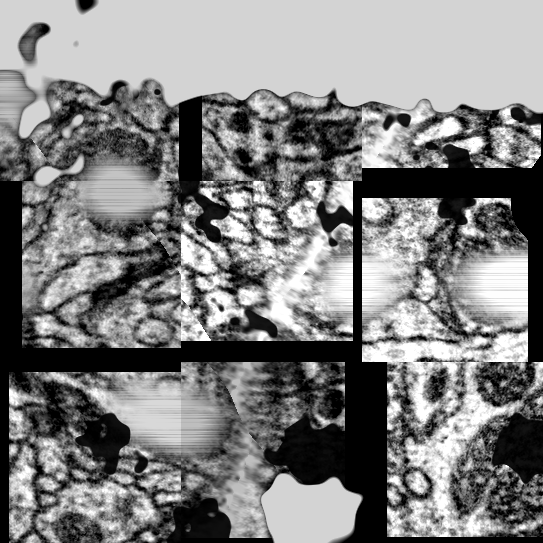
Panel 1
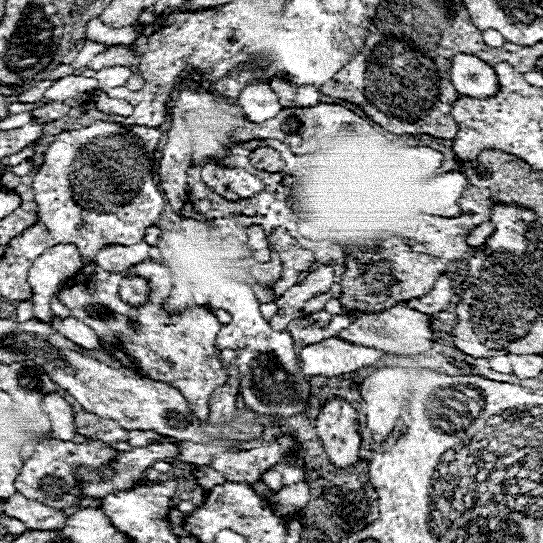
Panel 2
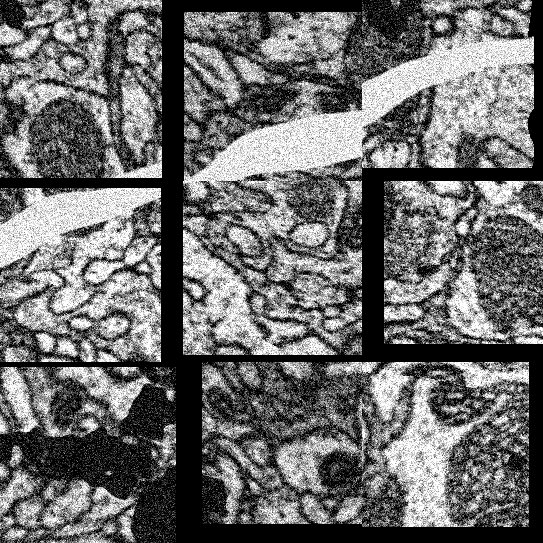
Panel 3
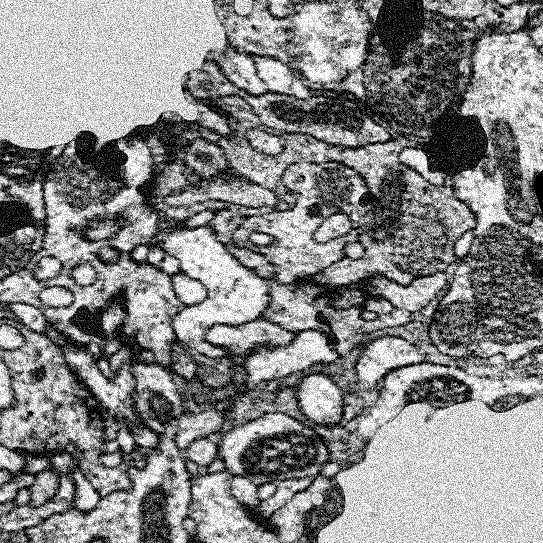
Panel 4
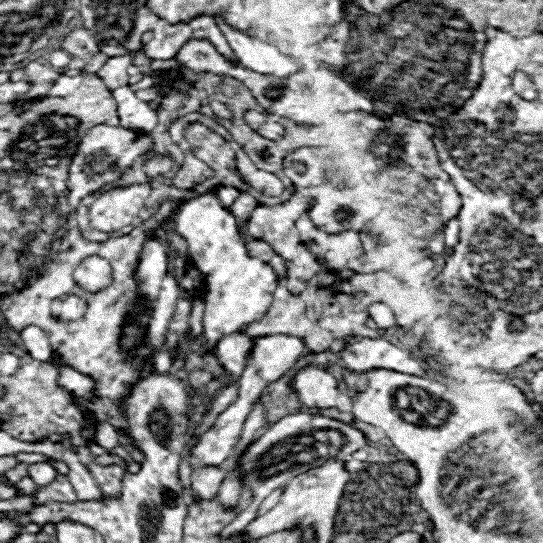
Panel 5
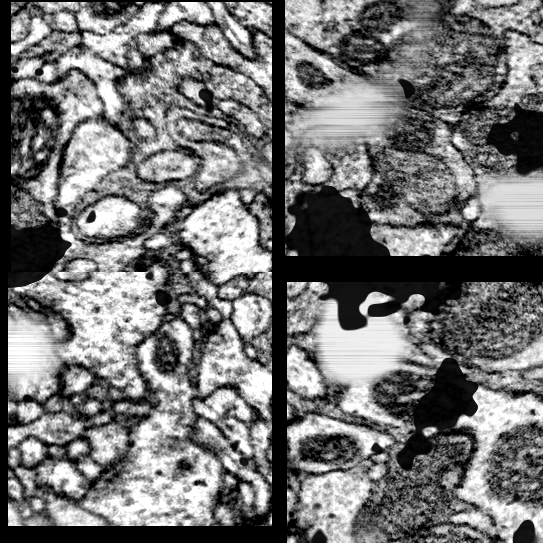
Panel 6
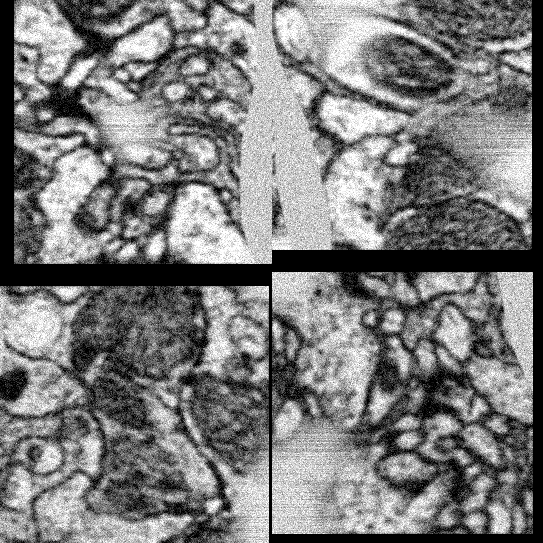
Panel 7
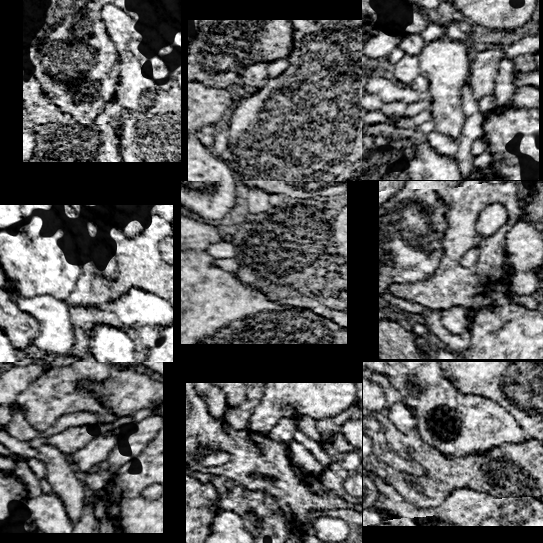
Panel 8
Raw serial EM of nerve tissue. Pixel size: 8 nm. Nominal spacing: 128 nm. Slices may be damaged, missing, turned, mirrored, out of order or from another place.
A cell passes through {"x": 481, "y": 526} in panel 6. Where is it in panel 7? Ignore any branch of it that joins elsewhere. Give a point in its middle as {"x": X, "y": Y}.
{"x": 503, "y": 201}

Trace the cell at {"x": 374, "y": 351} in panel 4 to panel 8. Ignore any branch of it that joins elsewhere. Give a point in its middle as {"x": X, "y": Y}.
{"x": 140, "y": 306}

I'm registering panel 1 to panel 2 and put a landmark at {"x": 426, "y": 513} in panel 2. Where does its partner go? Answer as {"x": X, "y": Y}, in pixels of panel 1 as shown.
{"x": 458, "y": 472}

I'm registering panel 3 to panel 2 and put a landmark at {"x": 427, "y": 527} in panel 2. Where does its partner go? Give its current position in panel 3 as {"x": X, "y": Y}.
{"x": 446, "y": 522}

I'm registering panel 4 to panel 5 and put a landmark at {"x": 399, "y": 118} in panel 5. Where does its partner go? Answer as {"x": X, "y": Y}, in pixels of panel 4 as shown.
{"x": 408, "y": 138}

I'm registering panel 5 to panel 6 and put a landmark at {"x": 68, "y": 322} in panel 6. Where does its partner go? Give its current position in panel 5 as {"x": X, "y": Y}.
{"x": 68, "y": 369}

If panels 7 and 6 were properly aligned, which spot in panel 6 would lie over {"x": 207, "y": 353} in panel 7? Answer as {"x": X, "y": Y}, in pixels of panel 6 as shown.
{"x": 505, "y": 88}

